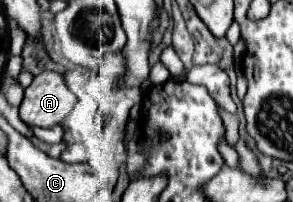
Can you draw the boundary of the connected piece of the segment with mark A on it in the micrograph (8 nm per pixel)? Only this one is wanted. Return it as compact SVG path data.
M42 72L34 76L34 82L24 90L20 118L30 126L52 128L62 124L74 106L76 96L66 86L64 76L58 72Z

